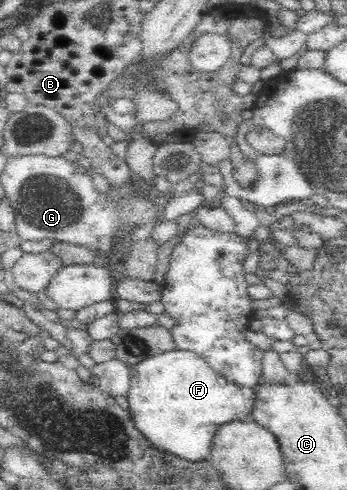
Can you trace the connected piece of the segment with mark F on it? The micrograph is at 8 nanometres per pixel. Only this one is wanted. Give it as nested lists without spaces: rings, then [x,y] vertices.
[[[175,349],[142,360],[131,367],[130,389],[126,395],[135,427],[161,453],[175,455],[187,462],[201,462],[210,457],[215,433],[222,425],[242,420],[251,414],[255,405],[256,389],[228,382],[215,373],[197,353]]]

